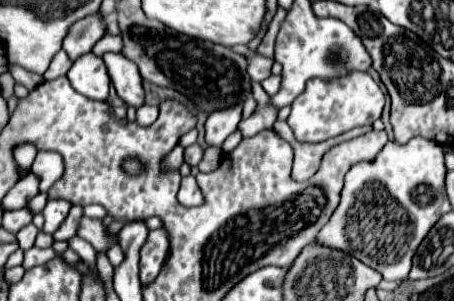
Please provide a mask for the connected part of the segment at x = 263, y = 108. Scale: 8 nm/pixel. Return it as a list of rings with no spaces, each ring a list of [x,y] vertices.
[[[253,82],[253,98],[257,100],[257,108],[255,112],[249,116],[249,120],[243,120],[239,124],[243,136],[253,136],[265,128],[273,128],[275,120],[277,120],[277,106],[271,106],[271,96],[261,88],[259,82]]]

